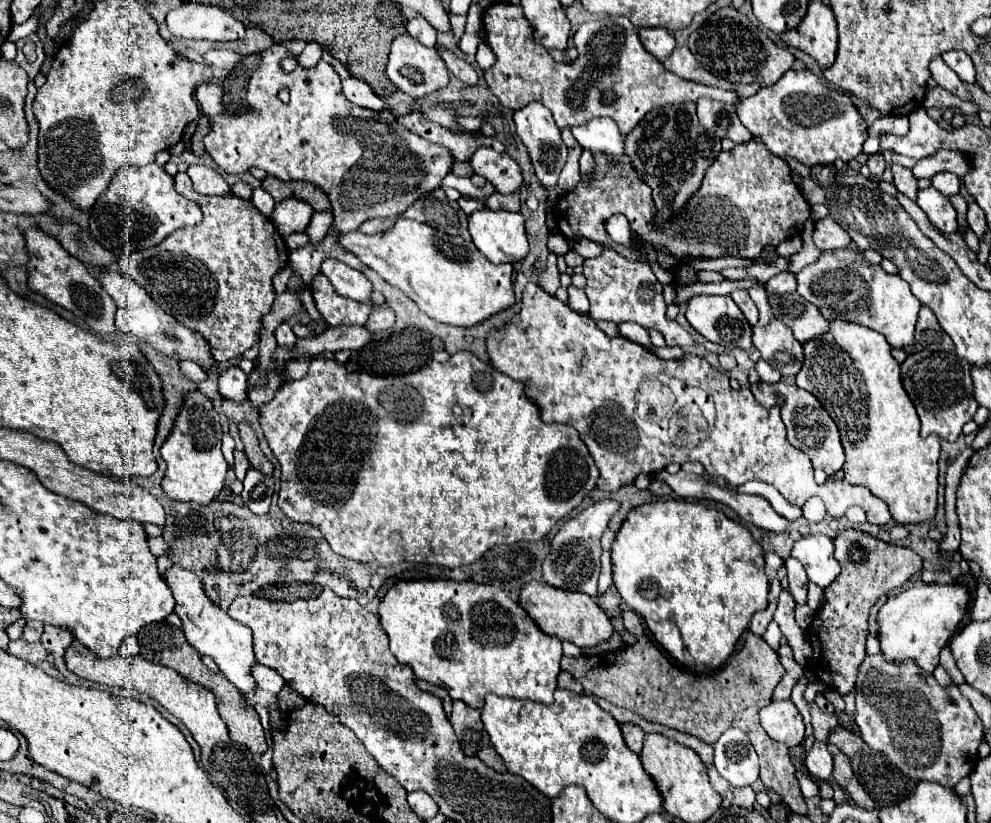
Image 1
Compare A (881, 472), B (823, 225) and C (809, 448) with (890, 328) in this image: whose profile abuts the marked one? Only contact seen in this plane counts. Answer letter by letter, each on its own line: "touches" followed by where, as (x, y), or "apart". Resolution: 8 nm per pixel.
A: touches (866, 327)
B: touches (836, 248)
C: apart

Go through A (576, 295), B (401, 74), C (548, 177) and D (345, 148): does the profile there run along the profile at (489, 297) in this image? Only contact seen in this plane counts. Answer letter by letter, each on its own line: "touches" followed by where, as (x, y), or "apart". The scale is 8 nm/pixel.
A: apart
B: apart
C: apart
D: touches (349, 251)

